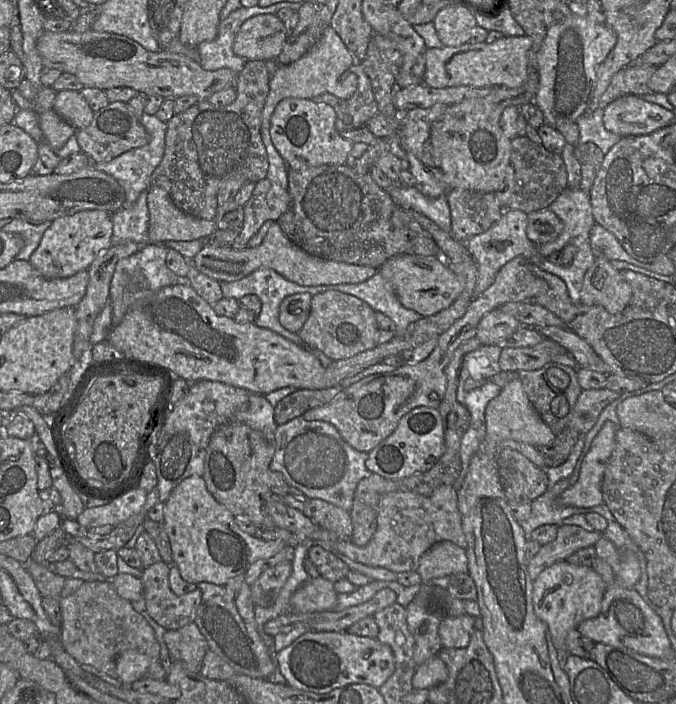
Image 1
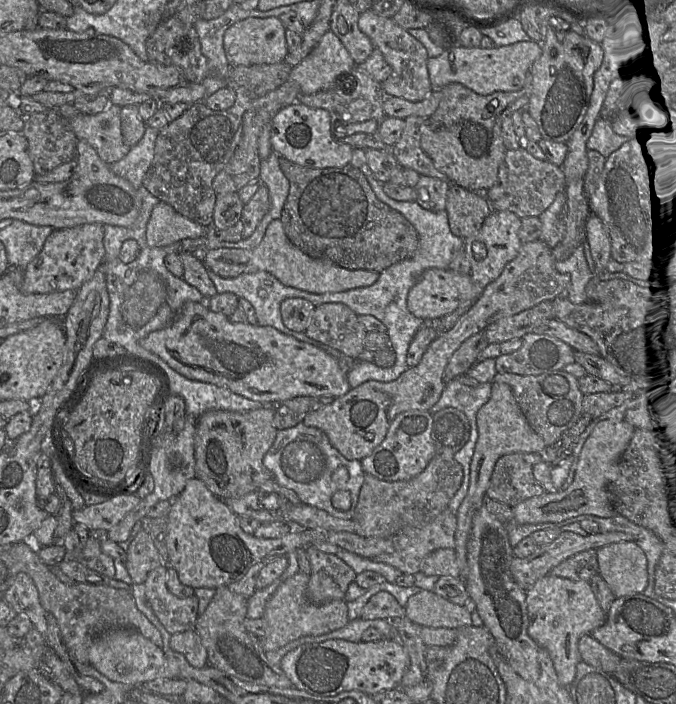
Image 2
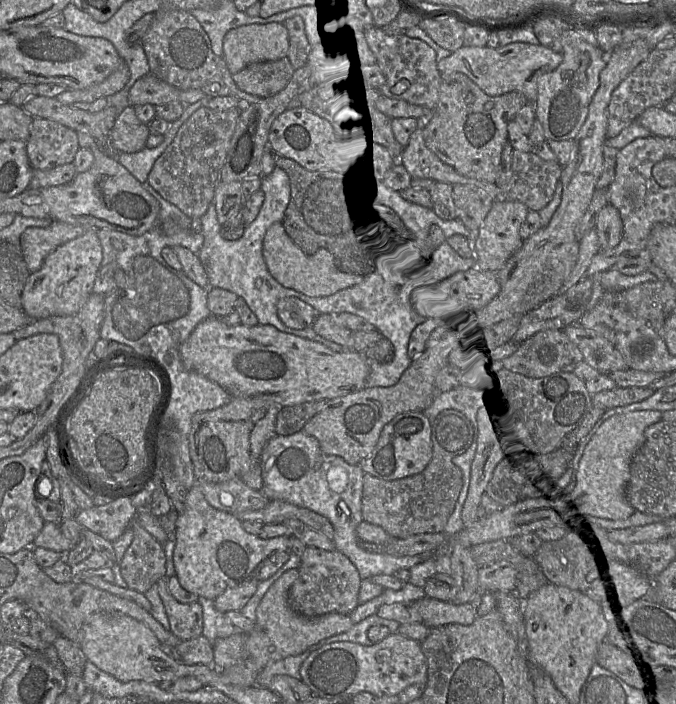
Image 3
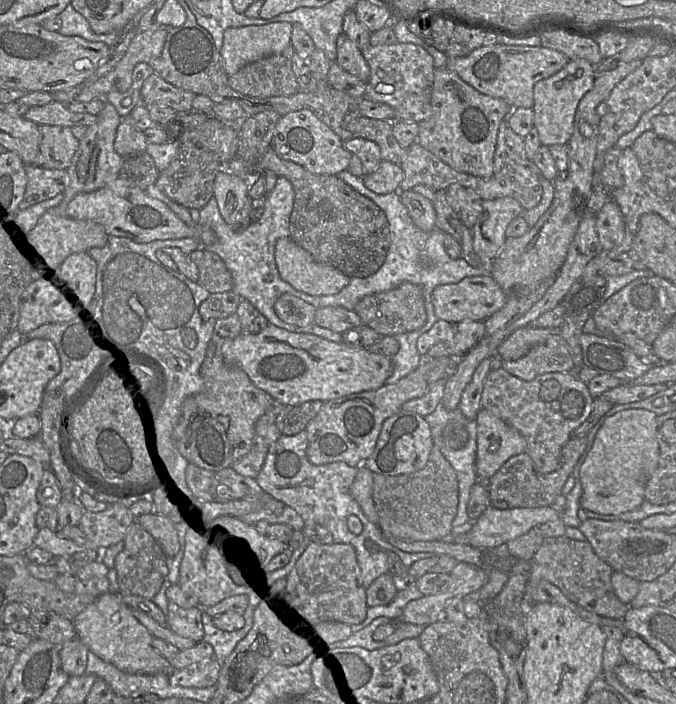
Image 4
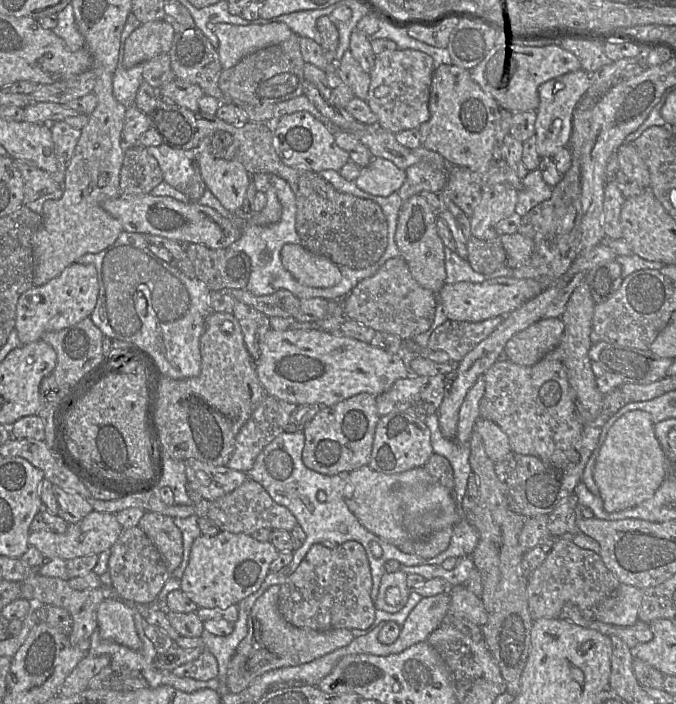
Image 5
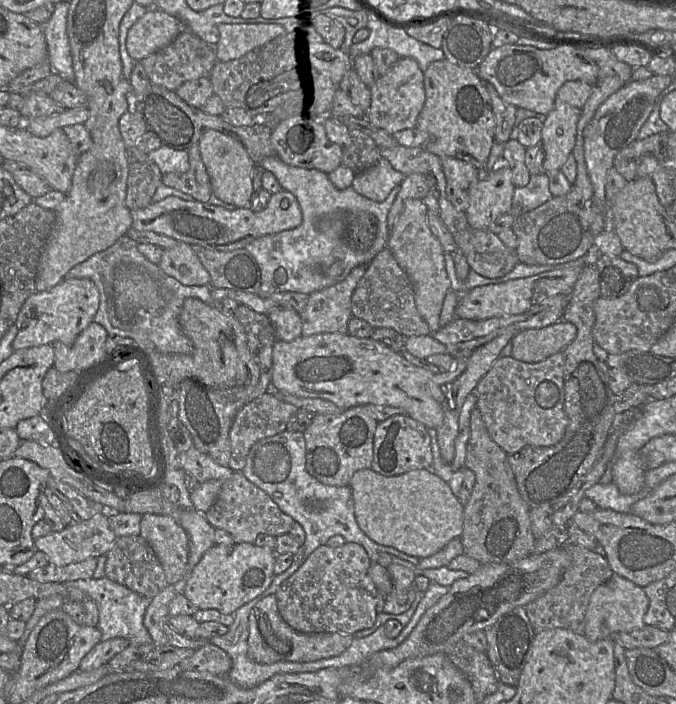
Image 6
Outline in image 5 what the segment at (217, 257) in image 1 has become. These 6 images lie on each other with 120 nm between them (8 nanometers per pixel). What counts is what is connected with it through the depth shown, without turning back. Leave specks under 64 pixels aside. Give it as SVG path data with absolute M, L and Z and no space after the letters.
M285 244L280 255L284 268L302 285L329 288L342 279L337 265L324 256L308 251L301 244Z

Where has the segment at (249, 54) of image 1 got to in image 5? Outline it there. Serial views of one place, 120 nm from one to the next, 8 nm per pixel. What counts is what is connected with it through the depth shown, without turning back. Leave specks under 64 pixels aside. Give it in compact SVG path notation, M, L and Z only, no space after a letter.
M218 23L213 32L219 39L218 54L224 69L230 69L247 55L287 40L293 31L286 23L235 25Z

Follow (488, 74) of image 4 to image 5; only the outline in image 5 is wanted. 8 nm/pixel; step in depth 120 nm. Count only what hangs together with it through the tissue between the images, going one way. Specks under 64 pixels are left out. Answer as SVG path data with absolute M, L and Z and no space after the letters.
M514 41L494 46L484 59L470 70L470 75L485 93L500 104L501 108L517 114L537 110L540 85L579 69L581 69L579 58L556 42L535 47Z

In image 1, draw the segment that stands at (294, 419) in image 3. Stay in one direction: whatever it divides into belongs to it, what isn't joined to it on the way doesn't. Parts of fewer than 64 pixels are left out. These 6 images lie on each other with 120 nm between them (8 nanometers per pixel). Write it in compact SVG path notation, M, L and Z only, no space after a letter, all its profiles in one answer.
M340 385L320 390L297 390L275 407L275 422L280 426L303 417L307 411L331 403L342 391Z

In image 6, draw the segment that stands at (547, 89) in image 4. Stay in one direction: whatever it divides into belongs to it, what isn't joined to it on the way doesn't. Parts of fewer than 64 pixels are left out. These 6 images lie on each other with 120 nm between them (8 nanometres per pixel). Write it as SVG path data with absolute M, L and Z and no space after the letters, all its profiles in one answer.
M568 81L557 91L554 107L545 116L542 128L542 147L544 151L543 171L549 173L560 170L572 153L576 143L577 123L582 110L591 95L592 85L583 81Z

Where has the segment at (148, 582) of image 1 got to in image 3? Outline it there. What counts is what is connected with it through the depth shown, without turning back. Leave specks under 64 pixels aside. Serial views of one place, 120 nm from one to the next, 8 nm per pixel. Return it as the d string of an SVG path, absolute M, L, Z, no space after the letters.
M169 577L160 578L157 584L159 596L169 619L170 631L181 641L190 640L202 635L202 607L197 602L182 604L168 590Z

